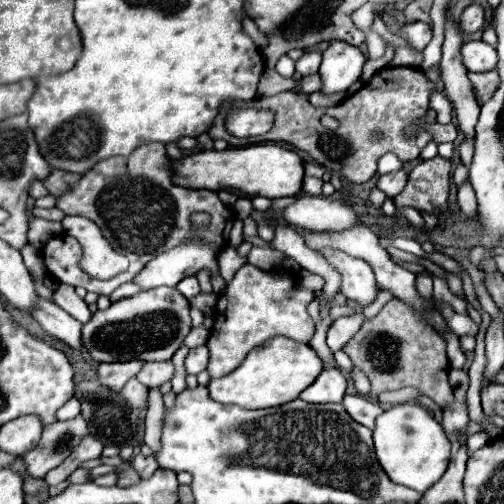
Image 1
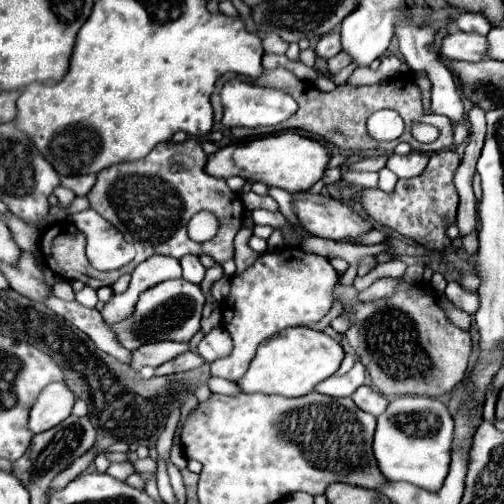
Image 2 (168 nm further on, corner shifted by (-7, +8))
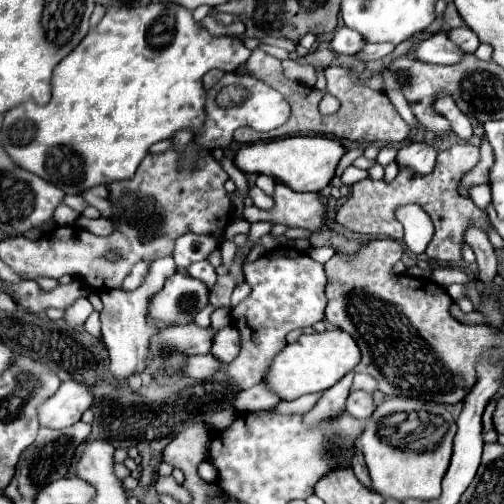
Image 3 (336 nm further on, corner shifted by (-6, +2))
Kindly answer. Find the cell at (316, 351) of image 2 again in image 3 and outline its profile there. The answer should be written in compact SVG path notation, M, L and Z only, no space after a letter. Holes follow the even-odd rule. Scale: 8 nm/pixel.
M324 330L314 334L302 334L294 344L286 344L282 352L276 354L274 362L264 374L266 384L282 400L294 400L302 394L324 392L340 382L348 372L352 372L360 362L360 348L356 340L344 330Z

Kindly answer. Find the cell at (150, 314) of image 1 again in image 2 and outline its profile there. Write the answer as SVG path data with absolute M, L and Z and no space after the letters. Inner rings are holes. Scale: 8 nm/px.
M183 278L165 280L165 282L145 290L137 300L135 312L127 320L111 324L109 330L117 336L121 346L127 350L137 350L143 344L161 342L161 340L189 342L199 332L203 306L205 306L205 298L197 284L191 284Z

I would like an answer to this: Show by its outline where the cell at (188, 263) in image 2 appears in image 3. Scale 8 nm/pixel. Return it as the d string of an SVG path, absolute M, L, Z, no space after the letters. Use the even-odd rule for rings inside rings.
M186 232L182 234L176 244L174 244L174 262L180 270L184 270L186 266L200 262L204 258L208 258L210 252L214 252L220 244L222 244L224 236L216 238L216 236L208 236L208 234L194 234L194 232Z

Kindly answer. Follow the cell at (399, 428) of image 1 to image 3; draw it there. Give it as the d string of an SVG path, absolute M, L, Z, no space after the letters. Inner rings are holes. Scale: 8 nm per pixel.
M414 398L384 400L370 418L358 438L366 458L372 480L372 490L404 500L434 500L440 496L440 482L448 470L452 456L452 440L456 434L456 420L444 404L424 402Z

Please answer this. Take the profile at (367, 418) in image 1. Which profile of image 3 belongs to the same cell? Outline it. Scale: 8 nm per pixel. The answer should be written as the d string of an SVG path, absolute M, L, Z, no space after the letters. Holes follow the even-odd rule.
M354 390L350 392L348 396L348 402L346 402L346 412L352 414L354 418L358 420L366 420L370 418L370 414L374 412L374 398L372 394L366 394L364 390Z

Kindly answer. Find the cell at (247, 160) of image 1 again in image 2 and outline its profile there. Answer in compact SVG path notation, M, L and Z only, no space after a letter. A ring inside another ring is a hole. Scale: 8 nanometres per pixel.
M287 132L287 134L261 136L255 140L223 146L215 154L207 156L205 172L225 180L231 176L241 176L249 182L263 182L267 186L282 188L295 194L309 190L317 180L321 180L327 162L329 162L329 152L323 144L299 136L295 132Z

